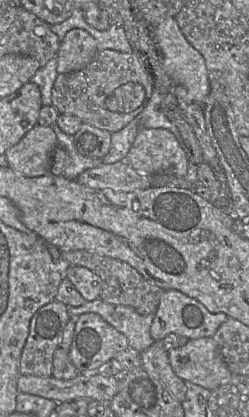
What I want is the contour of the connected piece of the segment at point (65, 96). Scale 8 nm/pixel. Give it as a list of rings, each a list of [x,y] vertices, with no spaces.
[[[106,49],[98,51],[85,68],[58,74],[52,88],[52,106],[60,114],[75,116],[82,123],[114,133],[145,108],[153,90],[152,79],[135,53]]]

